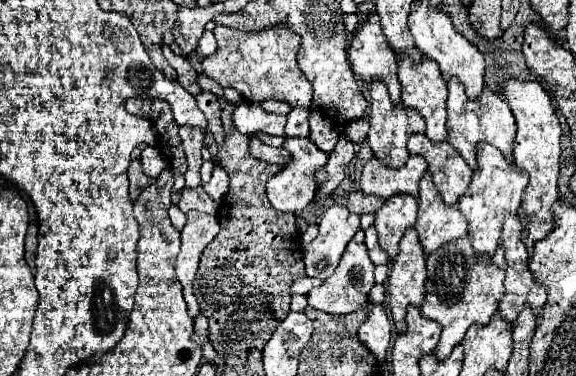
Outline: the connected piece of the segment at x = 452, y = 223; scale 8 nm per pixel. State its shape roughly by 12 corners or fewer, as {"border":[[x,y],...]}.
{"border":[[431,172],[419,188],[419,232],[429,254],[467,234],[457,206],[439,196]]}

